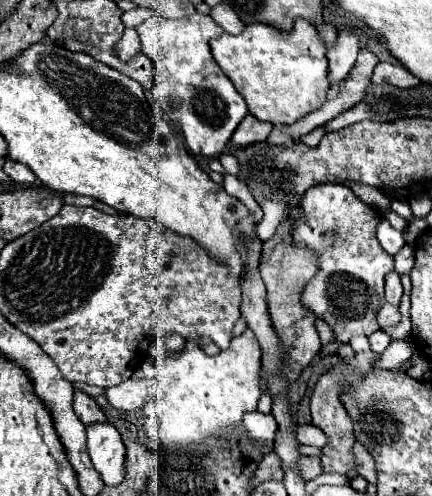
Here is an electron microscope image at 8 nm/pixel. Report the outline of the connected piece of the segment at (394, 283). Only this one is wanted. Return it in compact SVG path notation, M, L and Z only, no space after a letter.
M389 272L387 278L385 278L385 300L389 304L393 304L393 306L399 306L401 296L403 296L403 286L401 286L399 274L397 272Z

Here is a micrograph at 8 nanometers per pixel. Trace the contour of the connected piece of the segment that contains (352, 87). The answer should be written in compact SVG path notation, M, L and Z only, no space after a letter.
M361 48L357 62L355 62L355 68L349 72L349 76L343 78L339 84L333 84L329 88L327 100L319 110L311 112L303 120L287 126L289 136L293 140L299 140L303 134L309 134L317 126L327 124L329 120L333 120L341 112L359 104L365 98L367 88L371 86L371 74L373 74L373 68L377 66L377 62L379 60L373 52L369 52L367 48Z

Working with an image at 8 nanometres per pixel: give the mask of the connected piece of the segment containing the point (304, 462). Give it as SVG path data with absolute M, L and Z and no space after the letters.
M299 456L297 462L299 462L297 472L303 480L313 480L321 474L319 472L319 456Z

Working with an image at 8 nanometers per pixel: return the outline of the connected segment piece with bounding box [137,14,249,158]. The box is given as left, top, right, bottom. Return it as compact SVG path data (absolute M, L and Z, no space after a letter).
M193 14L179 20L151 16L137 26L141 52L153 62L155 84L159 84L159 78L165 84L165 96L159 106L181 128L185 142L195 156L219 156L243 116L249 112L243 96L217 66L209 50L209 40L219 38L223 32L225 30L205 14Z

